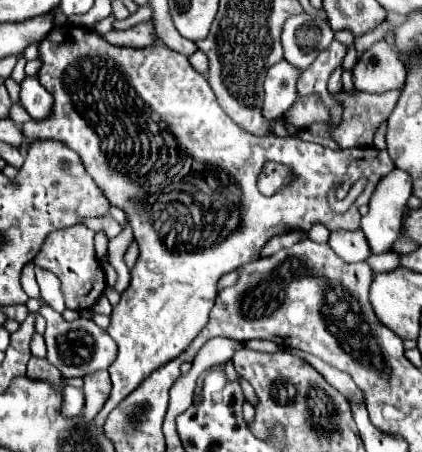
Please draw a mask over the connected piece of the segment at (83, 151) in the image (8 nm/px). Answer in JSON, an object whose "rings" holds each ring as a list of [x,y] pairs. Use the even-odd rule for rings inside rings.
{"rings":[[[61,26],[61,28],[53,28],[49,32],[49,36],[41,42],[41,60],[43,60],[43,68],[39,70],[39,82],[41,86],[45,86],[49,90],[49,94],[53,96],[53,110],[51,110],[51,116],[45,118],[45,120],[29,120],[27,124],[23,124],[21,132],[23,136],[29,140],[29,142],[35,142],[35,140],[57,140],[57,142],[63,142],[65,146],[69,146],[71,150],[75,150],[81,160],[83,160],[83,166],[85,170],[89,172],[89,176],[95,180],[95,184],[103,190],[103,194],[107,196],[109,204],[111,206],[117,206],[125,212],[127,216],[127,222],[131,224],[133,228],[133,236],[139,244],[139,260],[131,272],[133,276],[133,284],[129,284],[129,288],[121,294],[121,302],[113,308],[113,314],[111,314],[111,324],[107,328],[109,336],[115,340],[117,344],[117,360],[109,366],[109,374],[111,374],[111,382],[113,382],[113,390],[111,390],[111,396],[107,400],[107,404],[103,406],[103,410],[99,412],[99,416],[93,420],[97,426],[101,426],[107,418],[107,414],[123,400],[127,398],[155,368],[161,368],[163,364],[167,364],[169,360],[173,360],[175,356],[179,356],[191,342],[193,338],[201,332],[201,328],[207,324],[209,320],[209,310],[213,308],[213,300],[217,296],[217,280],[231,272],[231,270],[237,270],[241,268],[243,264],[247,262],[253,262],[259,258],[259,252],[261,248],[265,246],[265,242],[271,238],[271,236],[277,236],[277,234],[283,234],[291,228],[301,228],[301,230],[309,230],[315,222],[323,222],[329,230],[337,230],[337,228],[345,228],[345,230],[357,230],[359,228],[359,208],[357,204],[353,204],[347,212],[333,212],[331,210],[331,204],[329,204],[329,190],[333,186],[333,182],[343,182],[341,188],[335,190],[335,198],[337,200],[343,200],[349,192],[349,188],[359,180],[359,178],[367,178],[369,184],[377,184],[387,172],[391,172],[395,166],[389,158],[389,154],[385,150],[377,150],[377,148],[351,148],[351,150],[337,150],[333,152],[331,148],[325,148],[325,146],[319,146],[319,144],[309,144],[305,140],[299,140],[299,138],[291,138],[291,136],[277,136],[277,134],[267,134],[267,136],[255,136],[255,134],[249,134],[245,132],[239,124],[235,124],[223,110],[221,106],[217,104],[217,98],[207,82],[205,76],[201,76],[185,56],[165,48],[163,44],[159,46],[147,46],[147,48],[125,48],[125,46],[111,46],[107,44],[97,32],[89,32],[89,30],[83,30],[83,28],[77,28],[77,26]],[[267,162],[277,162],[277,164],[285,164],[285,166],[291,166],[293,168],[293,182],[283,186],[281,192],[277,196],[263,196],[257,188],[257,178],[263,170],[263,166]]]}

